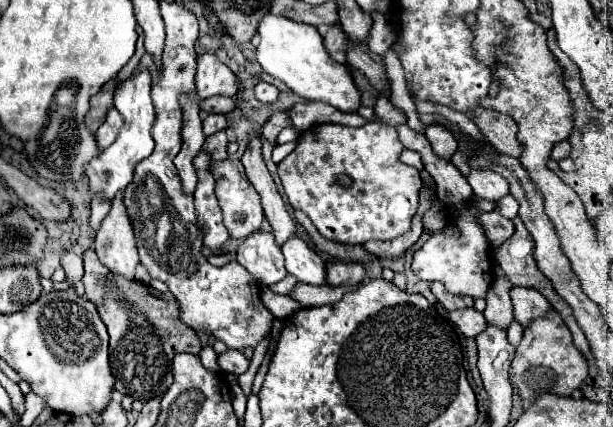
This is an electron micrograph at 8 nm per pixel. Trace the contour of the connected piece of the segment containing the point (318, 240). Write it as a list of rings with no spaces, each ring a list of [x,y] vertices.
[[[295,210],[293,212],[293,216],[295,216],[295,220],[309,232],[309,236],[311,236],[311,240],[315,242],[315,246],[319,248],[319,250],[323,250],[323,252],[327,252],[329,256],[333,256],[333,258],[339,258],[339,260],[343,260],[343,262],[369,262],[369,260],[373,260],[373,256],[363,248],[363,246],[351,246],[351,244],[339,244],[339,242],[331,242],[331,240],[327,240],[327,238],[323,238],[319,232],[317,232],[317,228],[311,224],[311,220],[303,214],[303,212],[299,212],[299,210]]]

